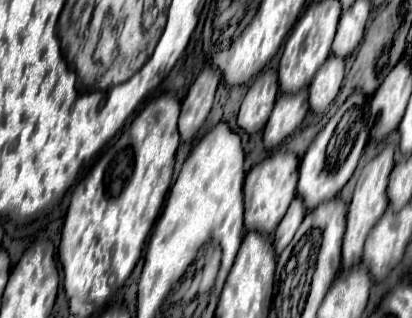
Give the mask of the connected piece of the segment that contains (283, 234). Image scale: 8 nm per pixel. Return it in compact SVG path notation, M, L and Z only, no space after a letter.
M296 196L296 200L290 204L286 216L282 218L280 226L276 228L276 234L274 234L274 248L276 248L276 254L280 256L282 250L290 244L290 240L294 238L296 230L300 228L302 220L306 216L306 208L304 208L304 202L300 196Z

